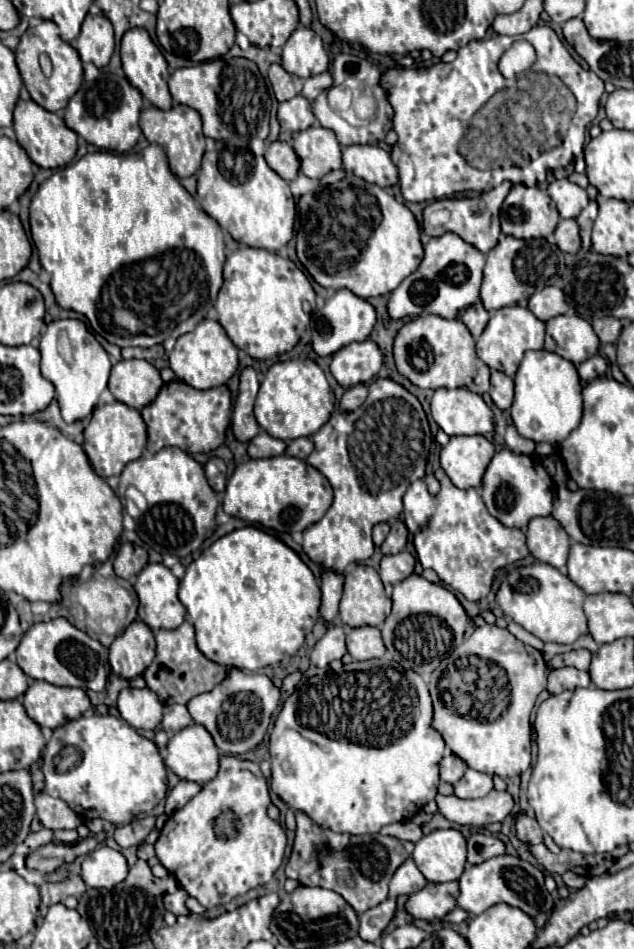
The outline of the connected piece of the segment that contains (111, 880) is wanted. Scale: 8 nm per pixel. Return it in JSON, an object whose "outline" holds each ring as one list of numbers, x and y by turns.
{"outline":[[100,846,82,862,82,880,90,888,112,888,128,874,128,864,122,852]]}

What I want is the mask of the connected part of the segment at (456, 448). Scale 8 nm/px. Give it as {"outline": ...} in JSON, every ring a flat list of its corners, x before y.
{"outline":[[452,436,440,452,440,462,456,488,476,488,494,456,494,446,484,436]]}

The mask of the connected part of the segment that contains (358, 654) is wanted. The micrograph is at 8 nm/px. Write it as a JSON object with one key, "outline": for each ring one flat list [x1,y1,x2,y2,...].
{"outline":[[372,626,352,628,352,632,346,636,346,648,354,660,382,658,386,652,384,642,380,638,380,630]]}

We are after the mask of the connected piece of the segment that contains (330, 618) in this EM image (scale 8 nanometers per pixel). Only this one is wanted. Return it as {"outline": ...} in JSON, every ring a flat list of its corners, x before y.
{"outline":[[332,570,322,572,320,614,322,614,324,622,328,622,330,626,334,624,334,618,338,614,338,602,340,602,340,596,342,596,342,586,344,586,344,574,338,574,338,572,332,572]]}

